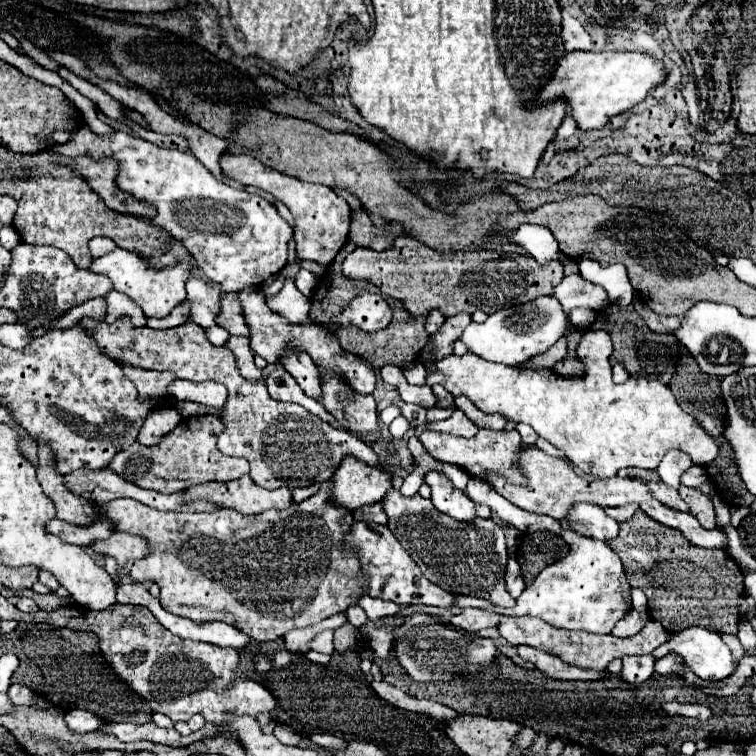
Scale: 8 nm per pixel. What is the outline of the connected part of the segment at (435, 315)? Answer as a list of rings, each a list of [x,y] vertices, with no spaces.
[[[431,311],[431,313],[429,313],[429,317],[427,317],[427,323],[425,323],[427,333],[429,333],[429,335],[433,335],[433,333],[443,325],[443,321],[445,321],[445,317],[443,317],[439,311]]]

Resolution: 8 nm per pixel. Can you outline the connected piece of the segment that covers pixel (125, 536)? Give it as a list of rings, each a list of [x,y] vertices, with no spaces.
[[[113,533],[109,539],[105,541],[97,541],[91,545],[97,553],[103,553],[103,555],[111,555],[115,557],[119,569],[123,569],[123,565],[127,561],[135,561],[135,559],[141,559],[149,553],[149,547],[147,543],[141,539],[141,537],[133,537],[129,533]]]

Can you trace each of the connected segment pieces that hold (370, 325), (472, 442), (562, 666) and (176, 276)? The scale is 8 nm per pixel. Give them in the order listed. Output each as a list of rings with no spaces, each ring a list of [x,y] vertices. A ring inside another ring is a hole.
[[[361,293],[357,295],[339,317],[333,317],[331,323],[339,327],[359,327],[363,331],[379,331],[391,321],[391,307],[379,293]]]
[[[479,429],[479,433],[471,439],[455,437],[447,433],[435,433],[435,431],[423,431],[419,435],[419,441],[427,449],[427,453],[443,463],[453,463],[457,467],[463,467],[473,479],[481,479],[483,473],[499,473],[507,477],[507,481],[515,485],[523,485],[523,471],[519,469],[519,453],[521,453],[521,435],[517,431],[499,433],[489,429]]]
[[[517,647],[517,653],[521,659],[531,661],[539,671],[549,675],[551,679],[567,679],[567,681],[597,681],[603,679],[603,671],[593,671],[593,669],[579,669],[575,665],[563,663],[559,657],[549,655],[541,649],[533,647]]]
[[[115,249],[101,259],[93,259],[89,269],[111,277],[115,291],[131,297],[143,309],[143,313],[147,317],[161,319],[161,317],[167,317],[177,305],[181,305],[185,301],[185,281],[189,279],[191,265],[189,265],[189,257],[187,257],[185,261],[179,261],[177,265],[163,267],[163,269],[151,269],[151,265],[147,265],[137,253],[131,253],[125,249]]]

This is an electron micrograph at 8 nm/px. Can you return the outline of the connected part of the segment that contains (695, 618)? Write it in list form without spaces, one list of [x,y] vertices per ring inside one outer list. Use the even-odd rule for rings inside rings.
[[[637,509],[633,517],[619,523],[619,537],[607,541],[623,561],[631,587],[641,589],[649,599],[649,615],[669,633],[687,627],[705,627],[713,633],[737,635],[737,599],[743,595],[743,571],[723,549],[691,545],[679,531],[659,525]]]

